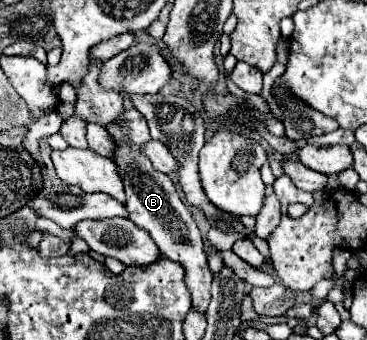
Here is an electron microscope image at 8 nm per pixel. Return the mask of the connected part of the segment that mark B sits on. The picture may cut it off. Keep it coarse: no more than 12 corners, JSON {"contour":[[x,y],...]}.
{"contour":[[144,116],[108,126],[128,218],[184,266],[192,306],[206,312],[212,272],[174,182],[138,152]]}

